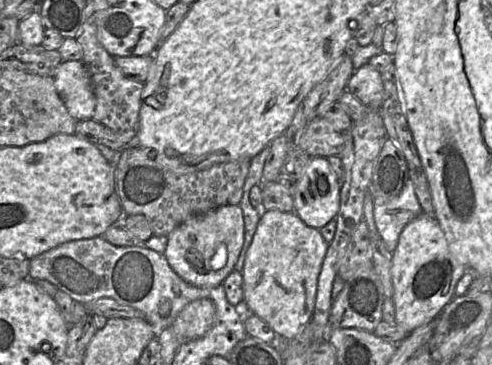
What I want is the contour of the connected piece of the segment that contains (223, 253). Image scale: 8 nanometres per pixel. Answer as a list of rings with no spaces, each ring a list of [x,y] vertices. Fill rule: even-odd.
[[[225,205],[206,214],[193,216],[175,228],[167,236],[164,251],[170,267],[187,283],[196,287],[211,288],[222,285],[225,278],[235,270],[235,264],[244,243],[244,216],[239,205]]]

